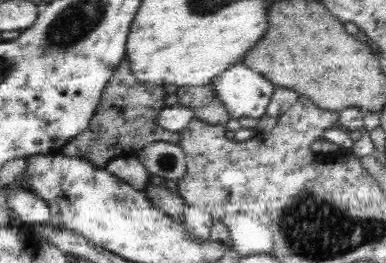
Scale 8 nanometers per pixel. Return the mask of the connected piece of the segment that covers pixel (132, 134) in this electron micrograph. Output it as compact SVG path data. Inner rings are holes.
M125 58L107 82L88 129L72 138L59 151L63 155L87 159L95 167L103 168L112 158L136 156L151 142L166 141L178 145L180 134L160 129L155 120L160 109L165 107L164 98L167 98L164 87L141 83L132 75L128 60Z

